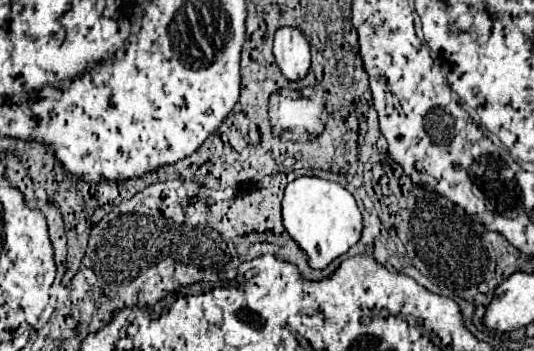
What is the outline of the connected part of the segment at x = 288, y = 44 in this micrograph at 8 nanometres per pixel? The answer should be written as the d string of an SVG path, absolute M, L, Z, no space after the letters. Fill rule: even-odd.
M286 26L276 30L274 58L288 82L302 80L310 70L310 46L298 28Z

